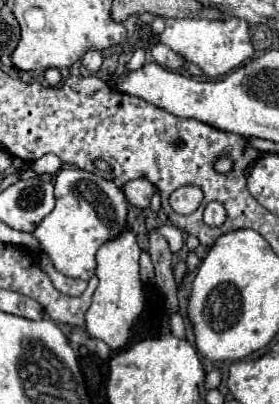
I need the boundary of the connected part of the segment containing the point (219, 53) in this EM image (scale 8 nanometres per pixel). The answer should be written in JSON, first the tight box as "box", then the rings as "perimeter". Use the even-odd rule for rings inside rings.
{"box":[162,18,254,78],"perimeter":[[[168,18],[166,30],[162,32],[162,44],[170,46],[184,60],[198,64],[208,78],[218,78],[236,70],[254,54],[254,48],[250,44],[250,34],[248,34],[248,22],[242,18],[226,18],[226,20]]]}

